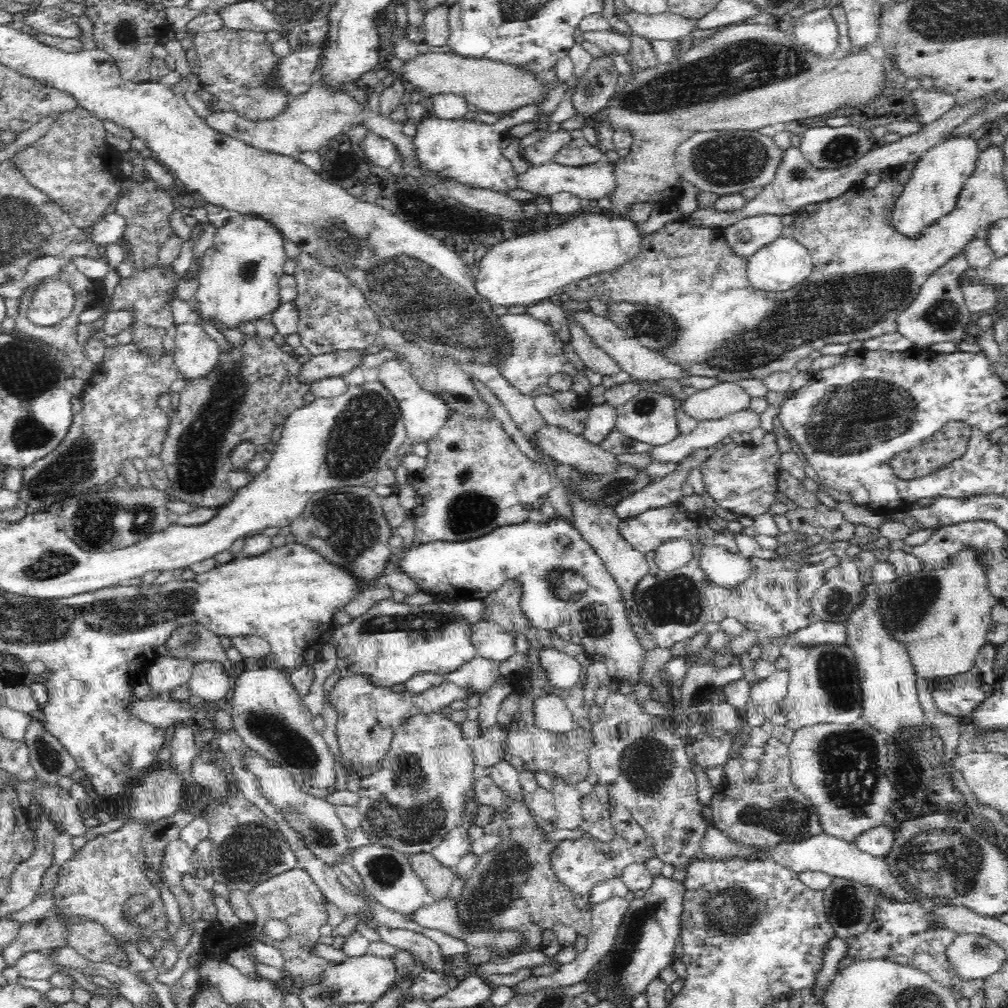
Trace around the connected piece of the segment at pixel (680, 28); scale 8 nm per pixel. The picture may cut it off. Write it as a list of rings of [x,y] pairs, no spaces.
[[[630,11],[616,14],[628,24],[628,28],[638,36],[650,40],[665,40],[678,44],[684,38],[692,36],[696,30],[694,21],[672,14],[670,11],[662,14],[638,14]]]

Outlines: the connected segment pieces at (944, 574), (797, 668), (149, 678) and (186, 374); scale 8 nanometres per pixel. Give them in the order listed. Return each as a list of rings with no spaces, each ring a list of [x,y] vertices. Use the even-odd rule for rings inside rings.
[[[971,548],[964,549],[956,554],[950,567],[935,571],[923,567],[923,570],[916,574],[897,575],[878,587],[879,616],[881,616],[882,625],[896,643],[902,643],[905,646],[913,672],[917,678],[929,684],[930,691],[934,690],[938,678],[964,674],[974,668],[980,648],[987,644],[986,632],[992,621],[990,609],[999,603],[988,592],[987,580],[985,580],[986,569],[978,565],[978,555]]]
[[[784,644],[779,654],[789,662],[788,694],[782,700],[780,711],[788,719],[785,724],[792,732],[816,724],[848,725],[858,721],[863,713],[863,697],[857,662],[847,645],[824,644],[814,648]]]
[[[160,656],[145,671],[145,682],[152,687],[158,698],[168,699],[167,692],[186,684],[197,664],[192,657]]]
[[[198,323],[176,326],[172,355],[185,384],[208,377],[217,367],[221,352],[216,341]]]

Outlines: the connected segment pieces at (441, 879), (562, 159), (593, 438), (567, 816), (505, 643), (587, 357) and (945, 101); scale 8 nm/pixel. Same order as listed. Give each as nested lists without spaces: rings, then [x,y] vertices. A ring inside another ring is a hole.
[[[430,853],[411,854],[409,863],[424,882],[431,900],[443,899],[447,896],[456,876],[455,869],[442,866]]]
[[[584,137],[572,139],[568,146],[564,146],[553,162],[568,167],[587,166],[604,160],[604,150],[599,145],[590,145]]]
[[[593,404],[588,410],[589,415],[584,421],[582,438],[590,444],[599,445],[614,428],[617,418],[617,409],[607,404]]]
[[[552,779],[553,785],[551,792],[555,798],[557,818],[550,824],[549,828],[557,829],[576,829],[583,822],[581,815],[582,794],[576,787],[566,785],[560,779]]]
[[[484,620],[473,629],[476,654],[502,662],[516,654],[516,638],[492,621]]]
[[[566,312],[566,318],[570,321],[570,333],[572,333],[573,350],[582,359],[585,366],[601,374],[602,376],[614,376],[618,374],[621,368],[616,364],[614,359],[610,358],[608,353],[598,348],[589,338],[584,334],[583,328],[575,323],[571,318],[571,312]]]
[[[919,87],[910,93],[914,112],[910,114],[909,119],[926,126],[935,120],[938,120],[947,110],[953,108],[953,97],[944,95],[934,88],[928,90]]]

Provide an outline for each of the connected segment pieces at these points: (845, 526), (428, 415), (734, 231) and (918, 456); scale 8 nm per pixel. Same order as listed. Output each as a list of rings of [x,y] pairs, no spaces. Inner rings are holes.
[[[823,504],[810,511],[798,508],[793,511],[787,510],[784,516],[790,520],[791,531],[794,534],[798,532],[810,537],[813,544],[848,542],[855,534],[856,526],[847,522],[842,512],[830,510]]]
[[[390,358],[378,366],[378,381],[384,383],[384,386],[388,387],[390,394],[394,395],[396,401],[398,401],[402,425],[407,432],[405,440],[408,442],[408,446],[426,443],[431,438],[434,438],[438,431],[446,424],[450,415],[444,401],[424,392],[397,359]]]
[[[757,214],[737,220],[723,229],[724,238],[734,253],[748,258],[760,247],[774,242],[782,232],[782,221],[775,214]]]
[[[949,420],[940,430],[933,432],[926,437],[919,445],[899,450],[888,461],[892,474],[900,480],[910,481],[913,478],[920,478],[948,461],[960,458],[966,450],[967,442],[971,437],[971,426],[964,421]]]

